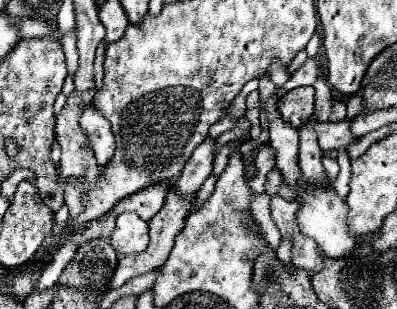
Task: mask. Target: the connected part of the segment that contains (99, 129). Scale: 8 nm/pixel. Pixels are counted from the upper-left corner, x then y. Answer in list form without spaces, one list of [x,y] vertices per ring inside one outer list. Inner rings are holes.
[[[91,106],[81,112],[79,122],[81,122],[83,132],[89,138],[89,146],[97,158],[97,164],[105,166],[109,158],[113,158],[115,154],[115,138],[113,138],[109,122],[101,118],[101,114],[97,114]]]

